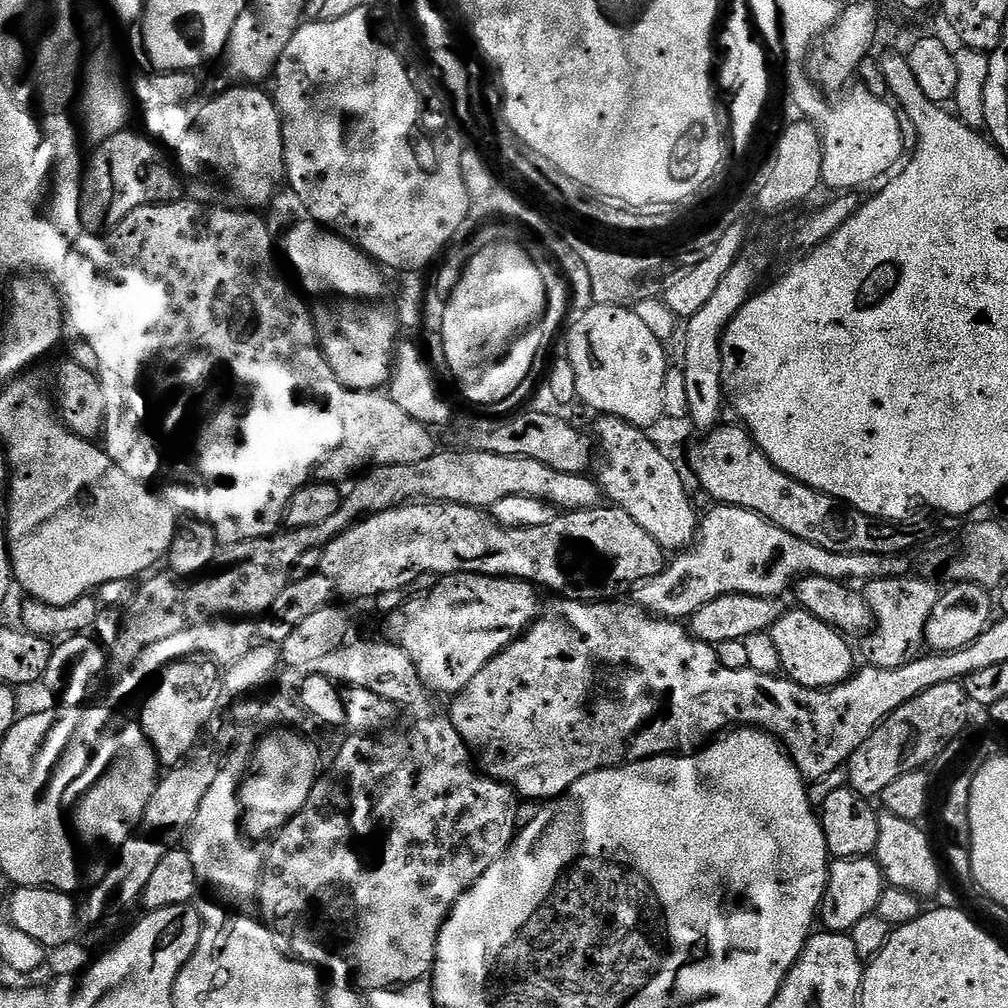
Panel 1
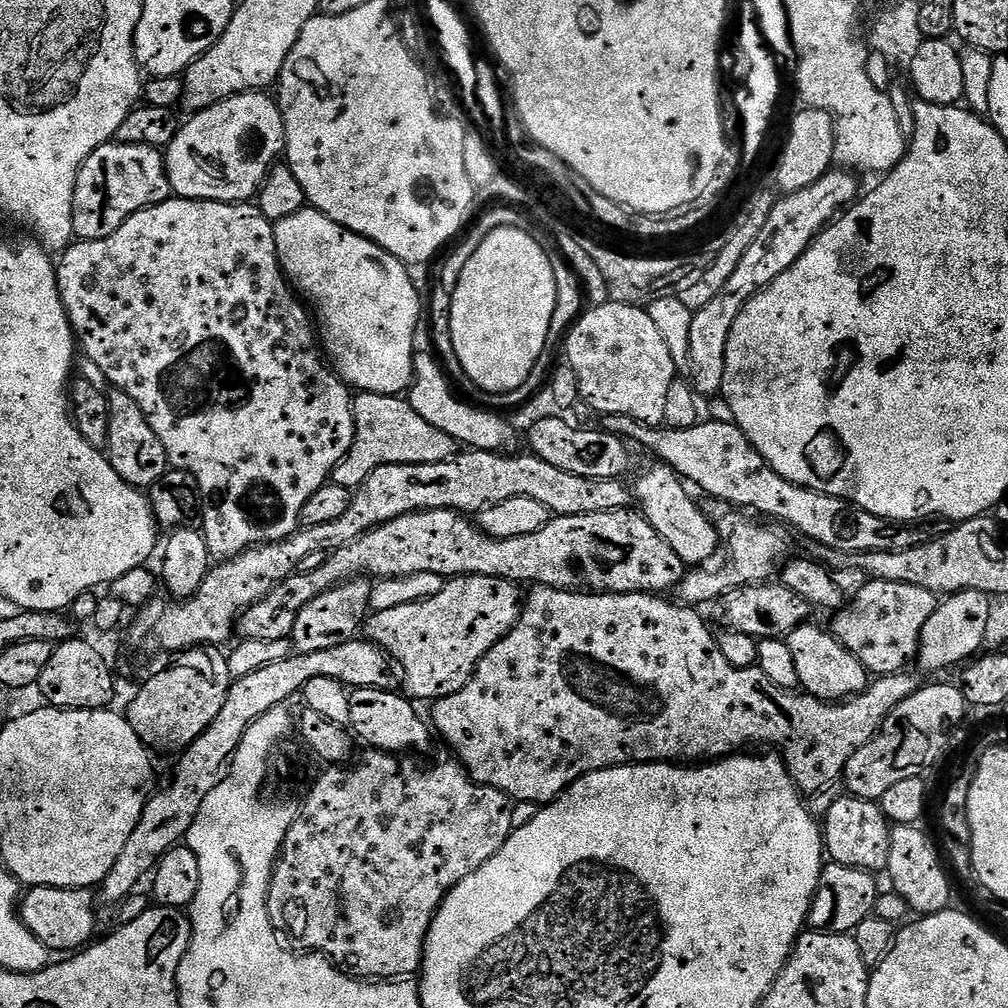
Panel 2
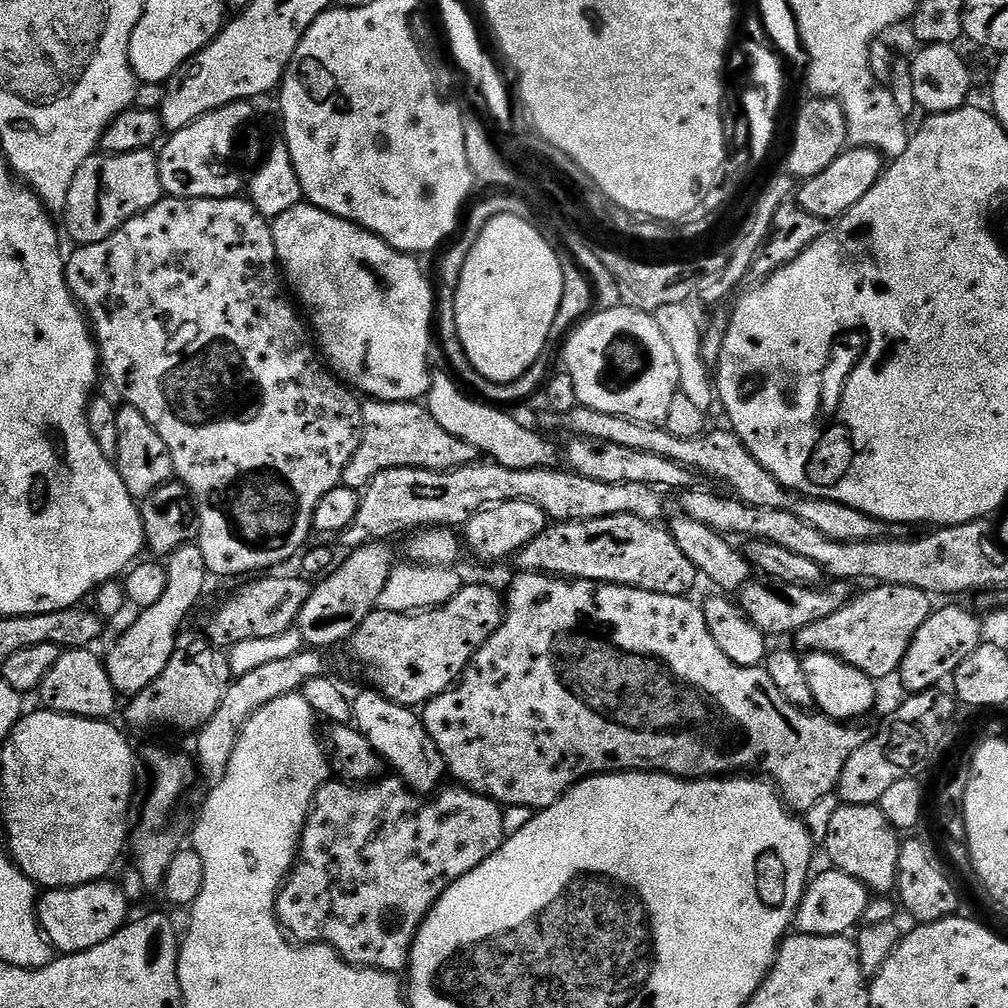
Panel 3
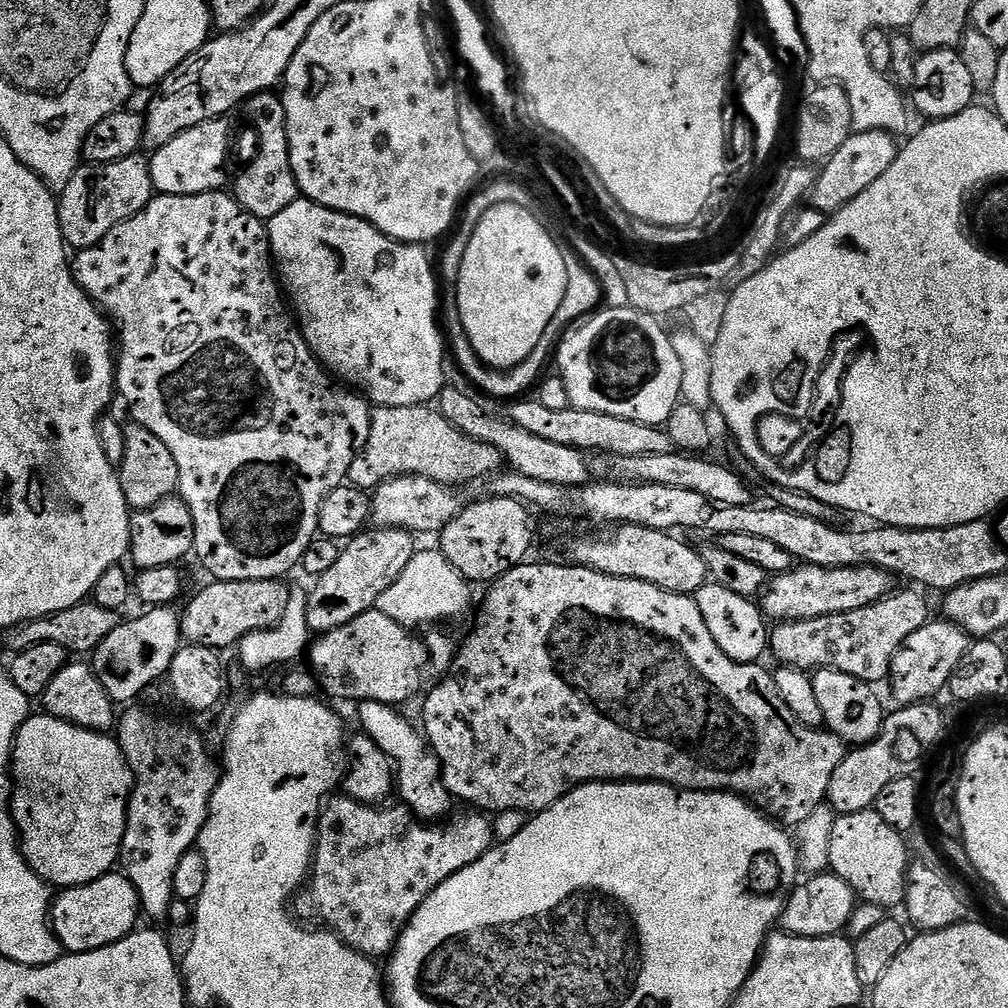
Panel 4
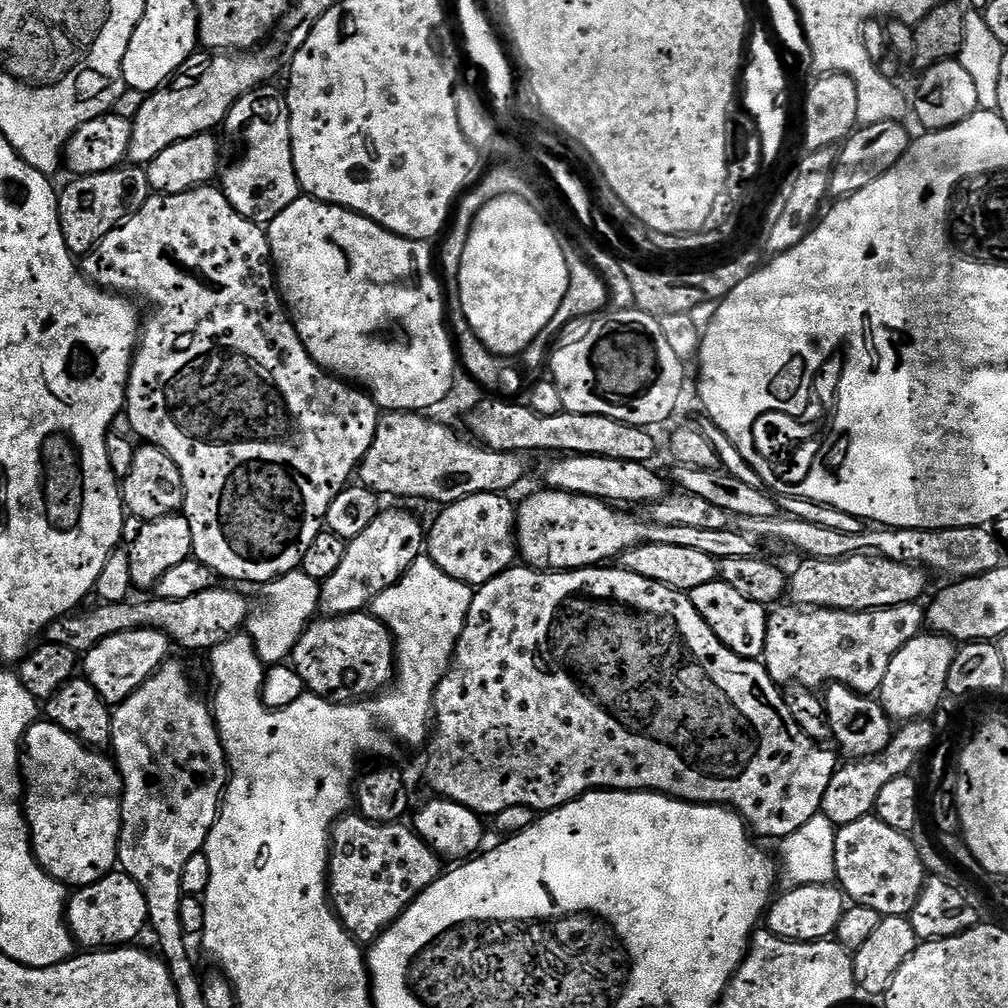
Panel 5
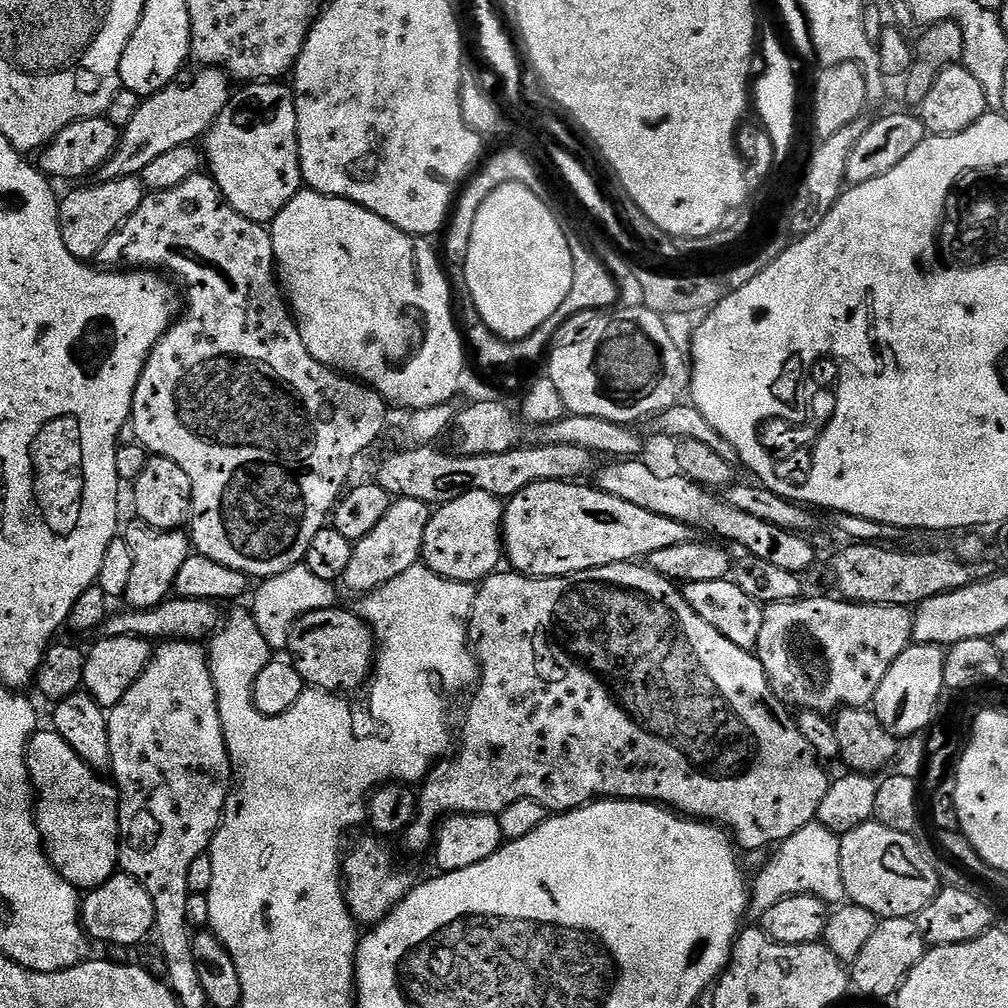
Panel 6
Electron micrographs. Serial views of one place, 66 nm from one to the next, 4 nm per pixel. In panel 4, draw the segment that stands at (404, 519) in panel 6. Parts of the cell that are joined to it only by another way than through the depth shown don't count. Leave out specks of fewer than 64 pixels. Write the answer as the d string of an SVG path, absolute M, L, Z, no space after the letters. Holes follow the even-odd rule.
M369 527L360 533L359 536L353 536L340 549L338 562L334 562L334 567L326 570L326 574L315 577L312 592L307 593L308 597L308 624L312 634L323 634L334 630L338 626L346 626L346 622L354 622L358 614L366 614L373 611L379 605L382 594L398 582L402 570L410 566L410 558L418 551L416 544L417 537L404 528L377 528Z

